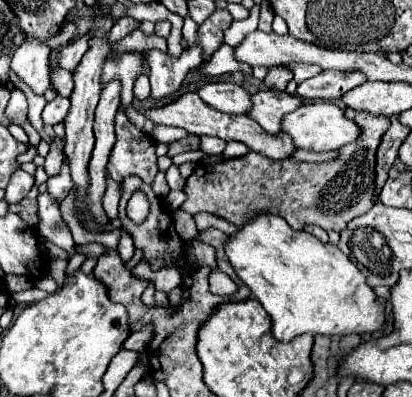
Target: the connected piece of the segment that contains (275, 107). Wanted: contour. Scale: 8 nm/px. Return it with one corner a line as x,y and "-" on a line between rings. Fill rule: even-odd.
257,91
251,95
251,101
253,109
249,117
255,119
269,133
279,133
283,117
303,105
301,97
279,91

